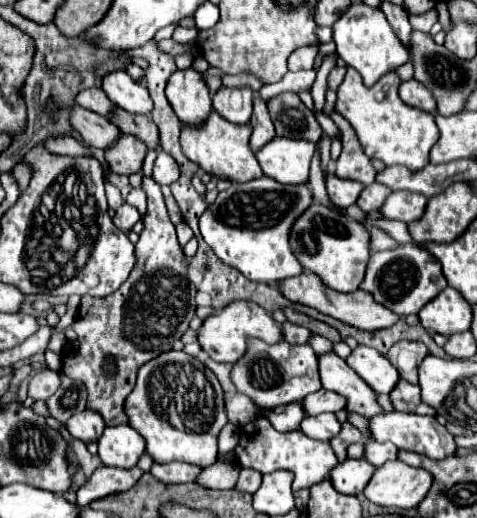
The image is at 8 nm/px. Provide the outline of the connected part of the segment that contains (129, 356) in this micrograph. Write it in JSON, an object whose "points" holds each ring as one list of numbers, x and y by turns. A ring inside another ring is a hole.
{"points":[[145,177,143,191,147,193,149,215,143,219,145,229,135,245,137,263,129,279,109,297,81,297,79,315,73,323,77,343,61,365,61,371,67,377,85,383,89,393,87,407,101,413,109,427,129,421,123,403,135,387,139,367,173,349,173,343,189,329,197,309,197,287,187,279,187,265,183,263,185,253,183,247,179,247,175,227,169,221,161,187,151,177],[107,357,115,361,115,373,105,371]]}

